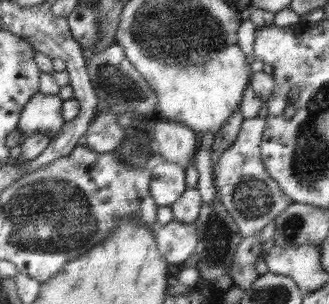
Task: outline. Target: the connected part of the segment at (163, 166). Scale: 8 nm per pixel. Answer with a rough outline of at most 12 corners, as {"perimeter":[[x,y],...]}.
{"perimeter":[[153,163],[152,196],[171,206],[188,187],[185,168]]}

